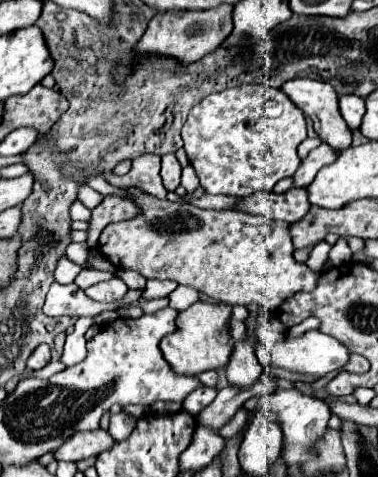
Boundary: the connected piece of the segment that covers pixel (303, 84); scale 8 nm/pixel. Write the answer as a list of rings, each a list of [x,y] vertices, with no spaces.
[[[298,77],[286,81],[282,91],[292,99],[296,107],[304,111],[304,115],[314,121],[314,129],[324,143],[336,151],[350,147],[352,131],[344,123],[338,111],[338,95],[332,91],[332,87],[328,87],[328,83]]]

